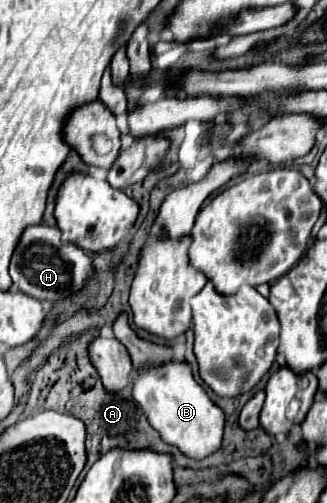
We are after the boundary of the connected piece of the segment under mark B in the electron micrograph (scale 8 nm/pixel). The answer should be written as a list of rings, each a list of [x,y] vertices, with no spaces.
[[[172,360],[164,366],[140,366],[132,382],[132,396],[164,442],[178,446],[186,456],[200,460],[220,448],[224,412],[208,398],[204,388],[198,386],[188,362]]]

